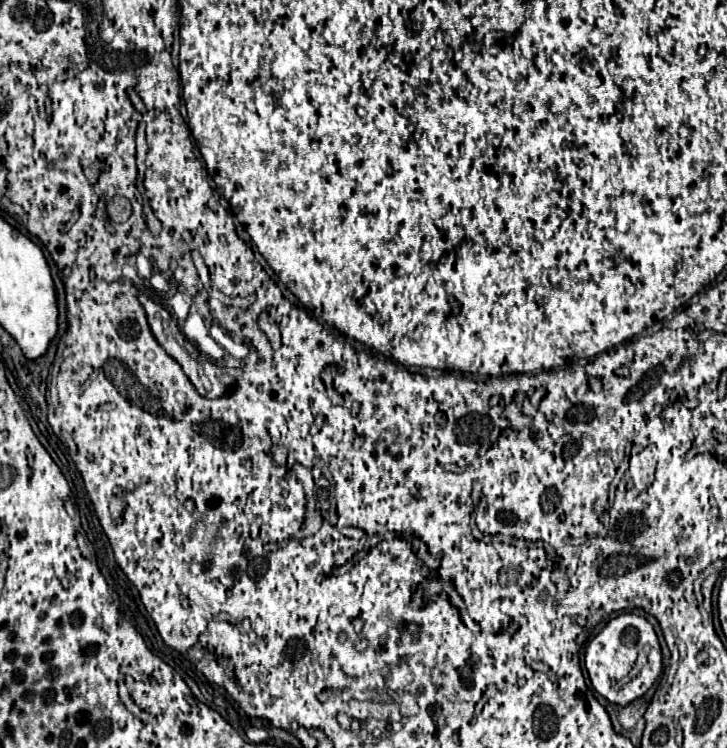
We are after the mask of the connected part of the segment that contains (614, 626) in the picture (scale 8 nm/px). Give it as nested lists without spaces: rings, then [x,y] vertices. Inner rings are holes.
[[[620,614],[612,618],[586,646],[586,670],[594,690],[612,704],[626,706],[644,696],[662,674],[660,642],[652,624],[636,614]]]

